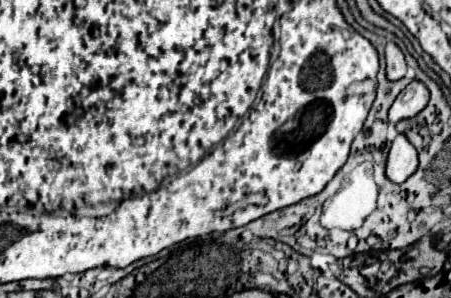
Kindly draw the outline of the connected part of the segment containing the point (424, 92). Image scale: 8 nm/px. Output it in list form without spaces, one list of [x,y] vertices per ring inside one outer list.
[[[413,80],[393,102],[393,106],[389,110],[389,122],[397,124],[399,120],[417,116],[427,106],[427,102],[429,102],[427,86],[419,80]]]

